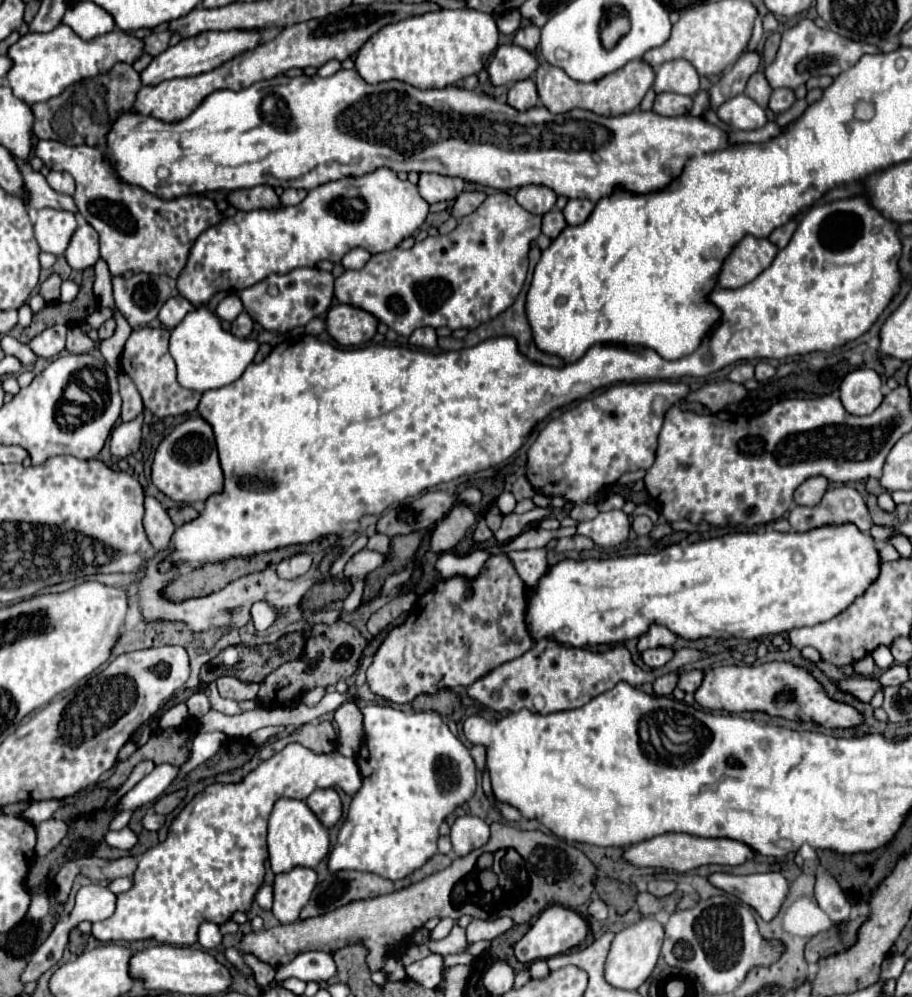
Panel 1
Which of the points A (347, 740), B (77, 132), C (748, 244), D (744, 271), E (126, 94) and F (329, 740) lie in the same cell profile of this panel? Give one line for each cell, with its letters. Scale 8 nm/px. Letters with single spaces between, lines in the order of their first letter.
A
B E
C D
F

